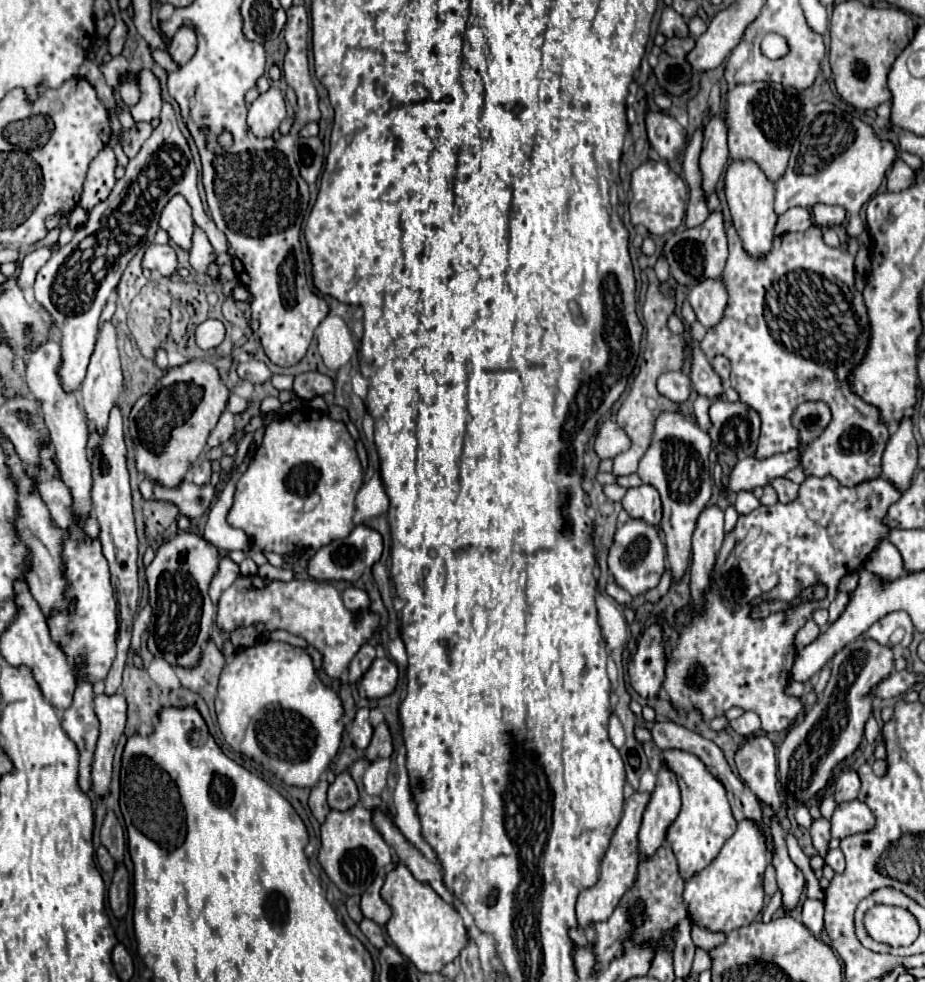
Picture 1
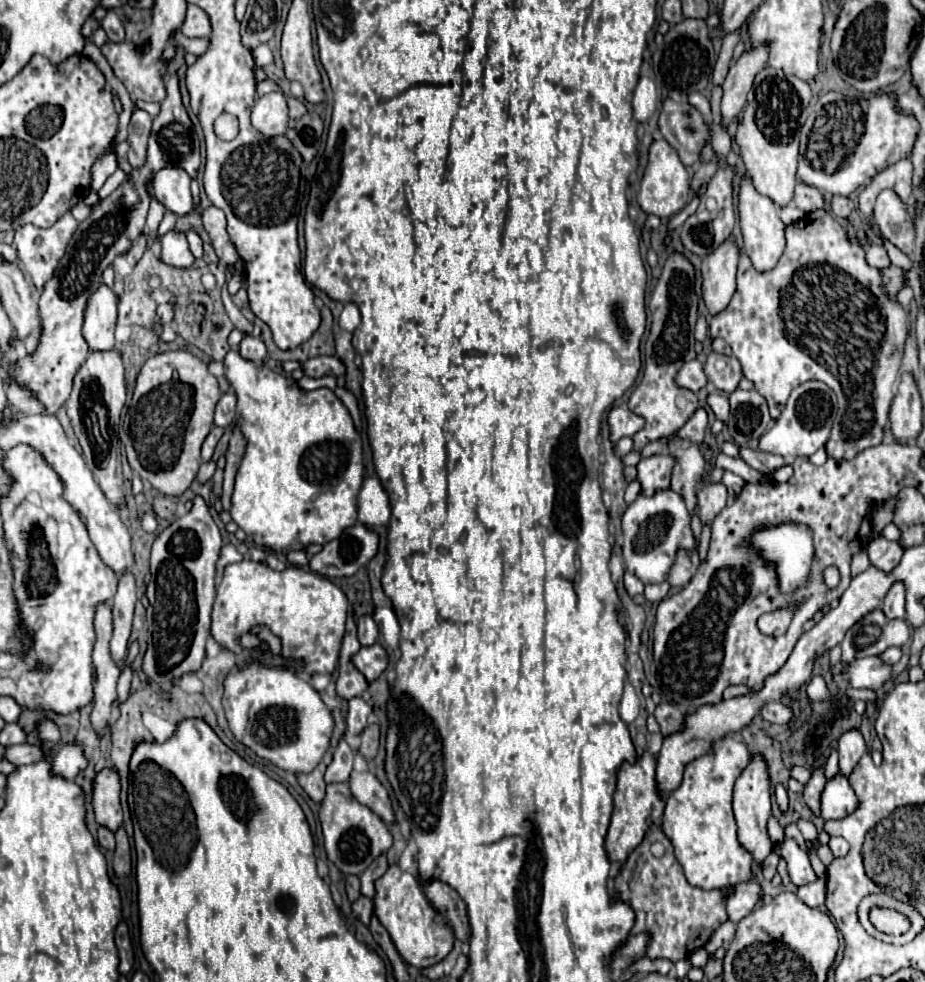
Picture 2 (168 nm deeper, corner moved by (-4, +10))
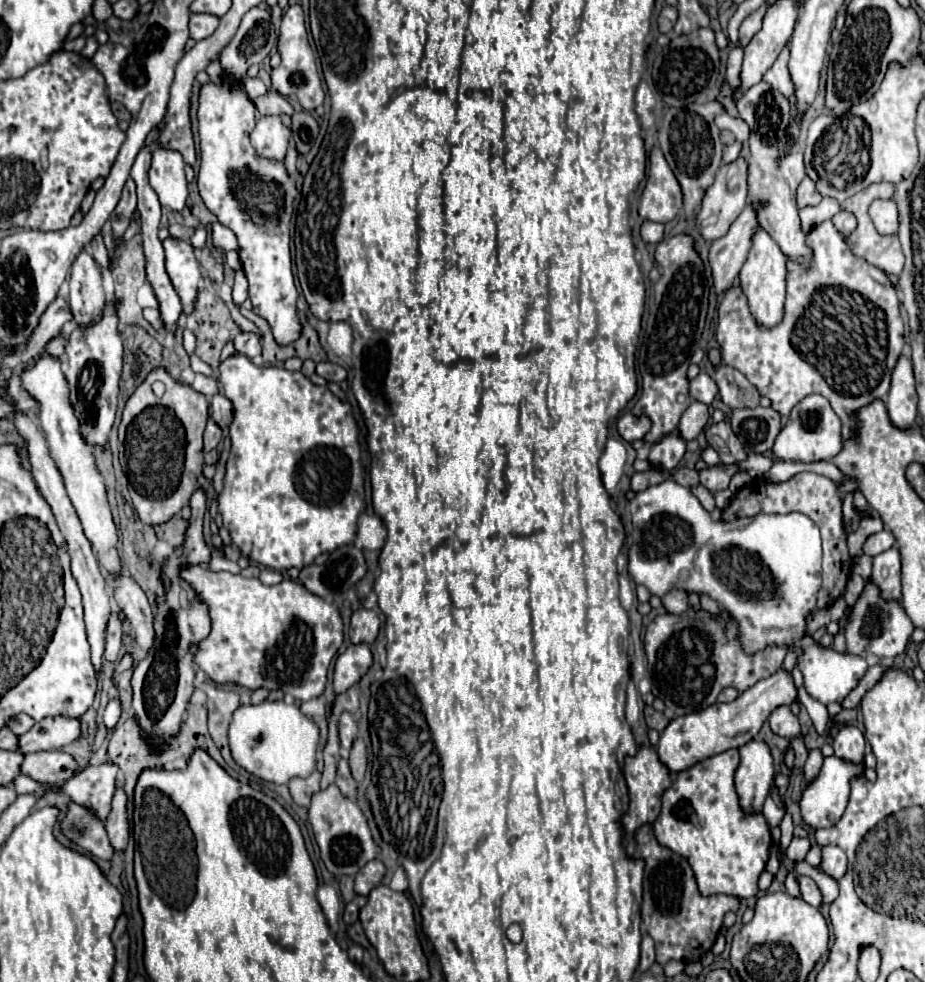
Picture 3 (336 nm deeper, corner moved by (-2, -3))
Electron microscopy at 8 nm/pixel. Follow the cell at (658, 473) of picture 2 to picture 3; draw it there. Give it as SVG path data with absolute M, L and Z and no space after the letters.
M673 432L673 434L669 434L669 438L665 438L665 442L651 446L649 464L659 466L663 470L671 470L671 468L675 470L683 456L685 456L685 442Z

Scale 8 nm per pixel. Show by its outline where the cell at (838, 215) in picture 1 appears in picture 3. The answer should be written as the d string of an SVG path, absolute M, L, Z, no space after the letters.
M841 210L841 212L833 216L833 224L837 226L837 230L839 230L843 236L849 236L849 234L855 230L857 220L855 220L855 216L851 212Z

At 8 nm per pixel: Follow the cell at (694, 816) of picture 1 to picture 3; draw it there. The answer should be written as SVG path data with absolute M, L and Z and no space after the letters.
M727 750L687 772L679 772L673 786L663 794L663 808L653 834L675 854L683 856L695 874L701 896L731 894L737 898L757 896L757 880L765 870L771 834L761 814L745 816L739 808L733 776L739 766L739 752Z

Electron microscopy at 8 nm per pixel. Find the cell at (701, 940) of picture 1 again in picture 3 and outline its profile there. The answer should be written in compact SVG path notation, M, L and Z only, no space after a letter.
M651 824L641 826L635 836L627 842L625 852L631 860L643 860L645 862L645 898L643 898L643 924L649 932L649 936L655 940L655 950L659 956L659 964L665 966L669 960L683 960L687 962L695 962L697 954L701 960L703 950L709 952L711 946L715 944L715 938L721 930L723 924L723 916L727 912L737 912L739 910L739 898L737 896L727 896L727 894L715 894L715 896L701 896L691 872L691 866L685 862L685 858L673 854L669 848L661 846L655 838L653 838L653 830Z

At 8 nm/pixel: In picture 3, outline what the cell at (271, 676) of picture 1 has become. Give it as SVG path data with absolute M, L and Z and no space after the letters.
M283 700L243 704L233 712L229 724L229 748L233 760L247 772L265 782L287 784L291 778L307 778L315 770L319 726L299 710L299 704L287 704Z

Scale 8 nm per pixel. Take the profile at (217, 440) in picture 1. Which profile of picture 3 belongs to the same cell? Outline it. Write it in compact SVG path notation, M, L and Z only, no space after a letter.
M217 394L211 398L211 416L219 424L219 428L229 428L233 422L233 404L223 394Z

